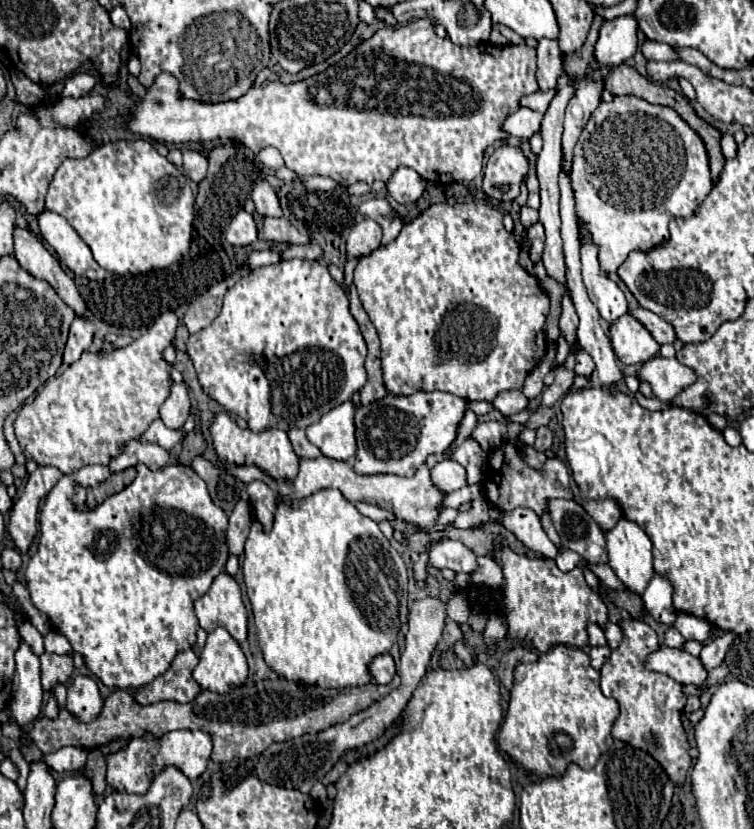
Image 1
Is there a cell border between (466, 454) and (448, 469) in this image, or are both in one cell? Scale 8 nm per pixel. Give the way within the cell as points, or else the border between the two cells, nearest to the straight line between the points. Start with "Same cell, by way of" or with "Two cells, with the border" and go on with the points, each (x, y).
Two cells, with the border (448, 458), (455, 460), (456, 462), (459, 462), (465, 468), (467, 474), (467, 485)

